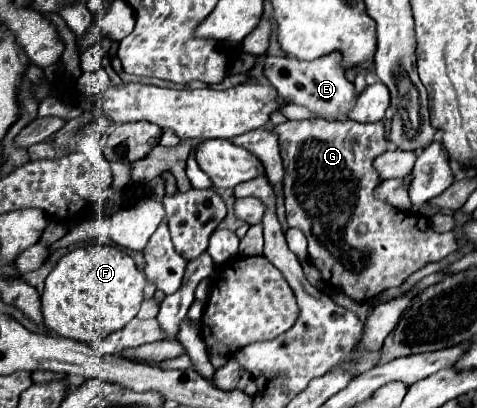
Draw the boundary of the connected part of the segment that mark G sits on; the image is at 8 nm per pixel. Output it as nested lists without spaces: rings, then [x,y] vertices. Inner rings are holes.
[[[289,120],[273,128],[279,136],[281,158],[285,168],[285,208],[289,226],[299,228],[307,236],[307,254],[313,266],[321,270],[323,280],[345,292],[357,302],[373,300],[383,290],[401,286],[411,274],[431,262],[459,252],[459,244],[453,232],[439,234],[431,228],[429,218],[415,212],[395,210],[389,202],[377,200],[375,188],[381,184],[373,160],[387,152],[387,136],[381,122],[359,124],[353,120],[329,122],[329,120]]]

